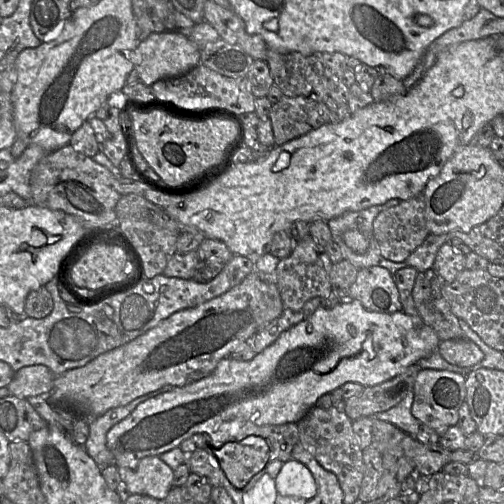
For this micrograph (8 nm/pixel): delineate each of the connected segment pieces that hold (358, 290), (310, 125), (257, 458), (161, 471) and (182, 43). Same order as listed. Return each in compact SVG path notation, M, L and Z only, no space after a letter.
M374 266L358 271L349 296L369 311L393 314L402 312L399 292L392 274L385 268Z
M303 96L286 97L270 109L275 146L281 146L324 125L331 124L331 112L323 102Z
M258 436L226 442L213 453L226 478L239 490L243 490L251 478L270 463L266 442Z
M146 456L135 469L120 470L130 494L164 499L173 487L174 470L159 456Z
M170 31L152 33L146 39L138 42L132 53L132 63L140 81L151 86L160 79L178 76L199 64L200 49L183 34Z

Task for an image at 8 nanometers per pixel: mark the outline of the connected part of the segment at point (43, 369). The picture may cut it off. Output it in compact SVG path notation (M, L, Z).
M44 365L26 366L15 372L7 386L10 395L20 399L49 395L54 386L55 375Z

